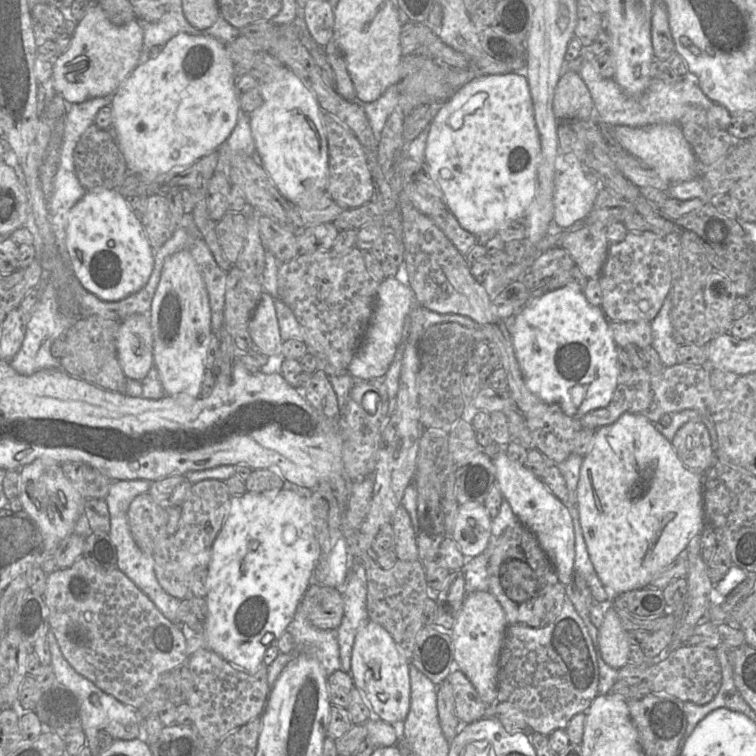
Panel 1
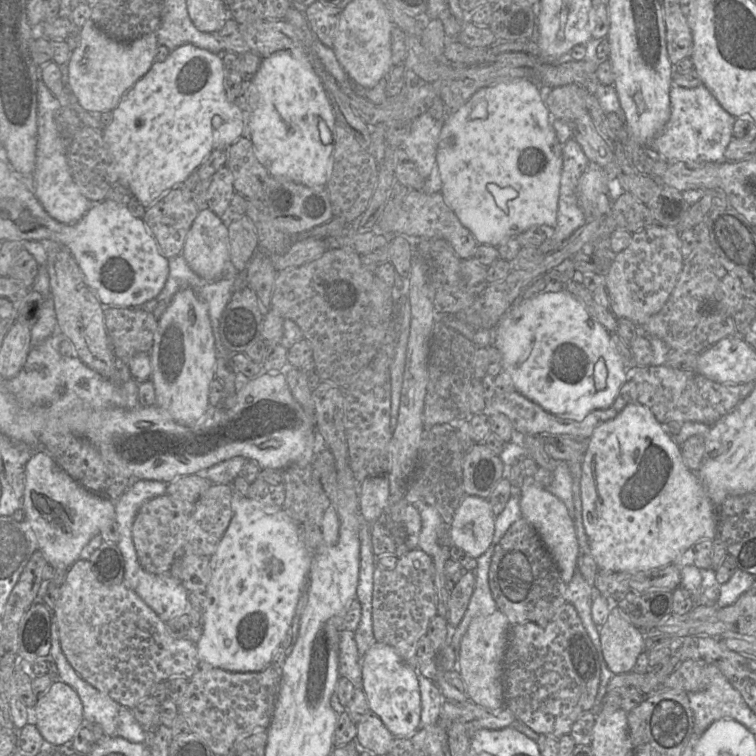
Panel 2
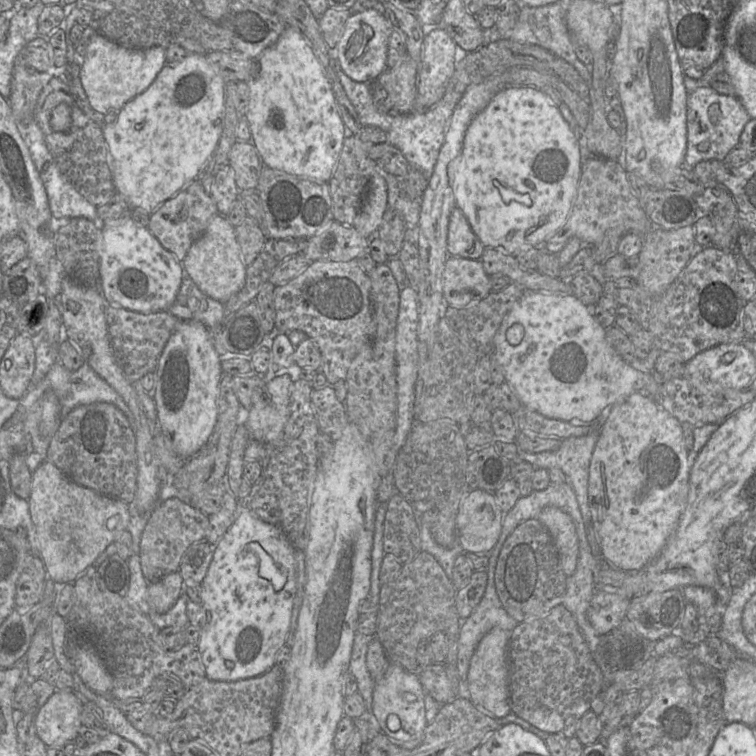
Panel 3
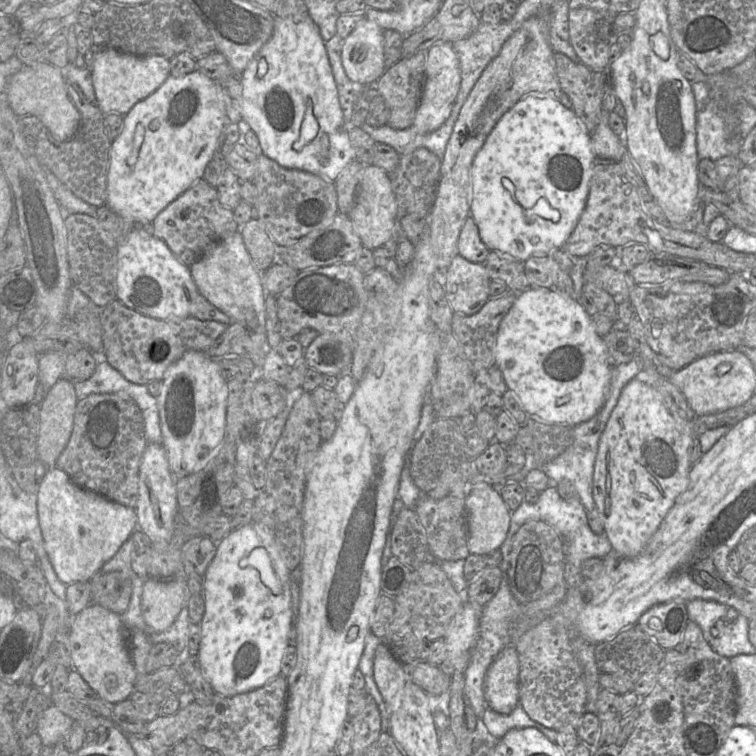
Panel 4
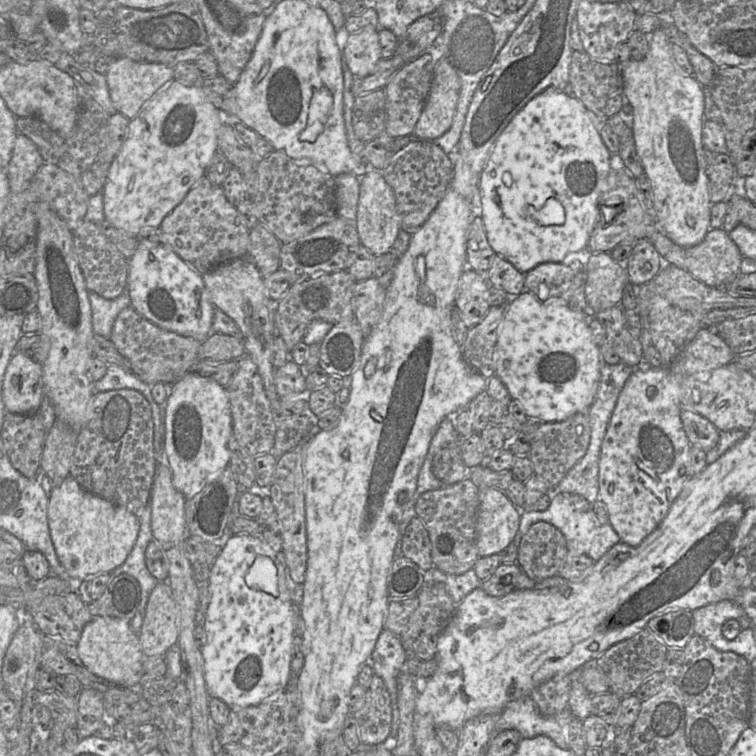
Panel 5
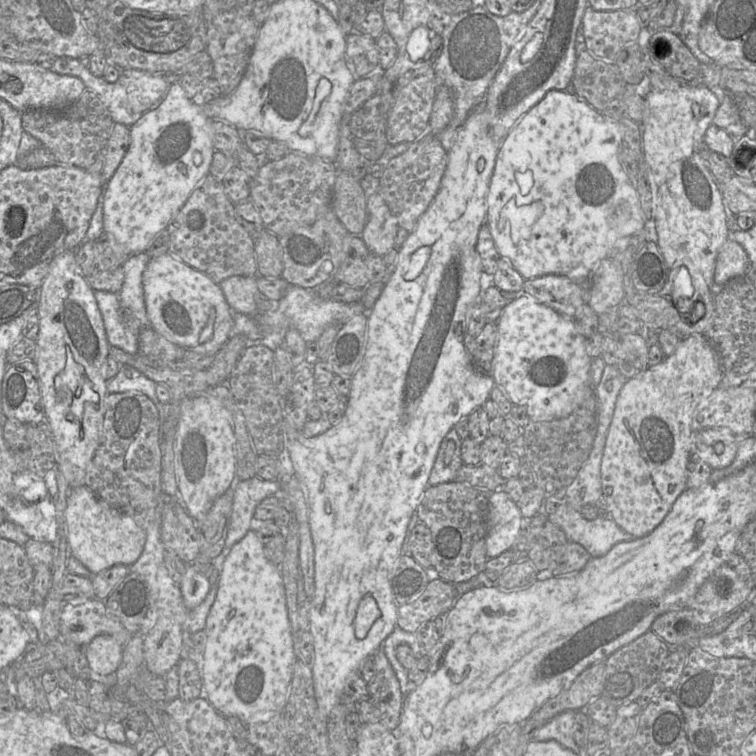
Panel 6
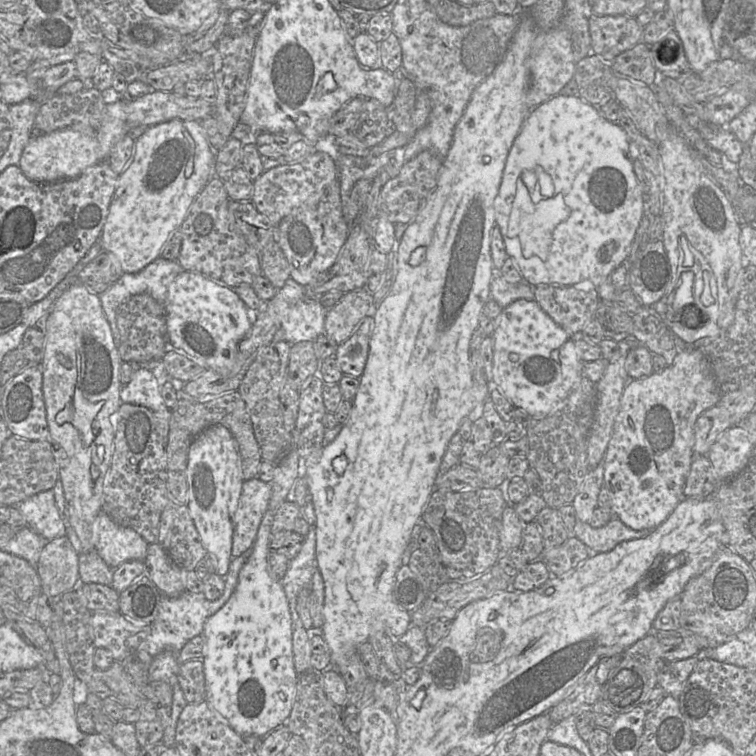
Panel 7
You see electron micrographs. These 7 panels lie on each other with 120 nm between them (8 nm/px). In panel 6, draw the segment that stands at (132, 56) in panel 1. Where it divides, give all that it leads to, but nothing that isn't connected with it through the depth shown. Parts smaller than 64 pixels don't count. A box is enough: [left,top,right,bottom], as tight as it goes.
[118,69,170,114]

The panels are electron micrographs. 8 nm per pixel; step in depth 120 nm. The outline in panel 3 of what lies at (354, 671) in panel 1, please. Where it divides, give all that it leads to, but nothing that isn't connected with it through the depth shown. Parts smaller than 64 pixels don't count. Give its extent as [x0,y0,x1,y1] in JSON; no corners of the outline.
[371,663,428,749]

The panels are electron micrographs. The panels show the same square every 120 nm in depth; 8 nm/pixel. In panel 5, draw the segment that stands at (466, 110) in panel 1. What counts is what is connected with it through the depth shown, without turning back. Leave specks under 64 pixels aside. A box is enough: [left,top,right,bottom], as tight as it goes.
[479,89,615,274]

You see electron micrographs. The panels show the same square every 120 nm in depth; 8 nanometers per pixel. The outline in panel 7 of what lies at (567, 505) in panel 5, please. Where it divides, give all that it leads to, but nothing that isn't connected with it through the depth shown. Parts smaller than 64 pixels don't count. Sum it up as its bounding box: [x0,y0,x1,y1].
[571,518,651,553]

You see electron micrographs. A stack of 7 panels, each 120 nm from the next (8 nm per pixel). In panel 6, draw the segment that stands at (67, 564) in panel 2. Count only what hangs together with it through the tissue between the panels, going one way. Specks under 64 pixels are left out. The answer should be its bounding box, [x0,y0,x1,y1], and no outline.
[64,486,145,575]

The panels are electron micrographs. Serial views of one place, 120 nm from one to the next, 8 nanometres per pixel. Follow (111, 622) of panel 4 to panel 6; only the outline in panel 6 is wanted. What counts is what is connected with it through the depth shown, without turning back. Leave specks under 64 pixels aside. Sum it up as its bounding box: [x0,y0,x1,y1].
[84,635,123,675]

